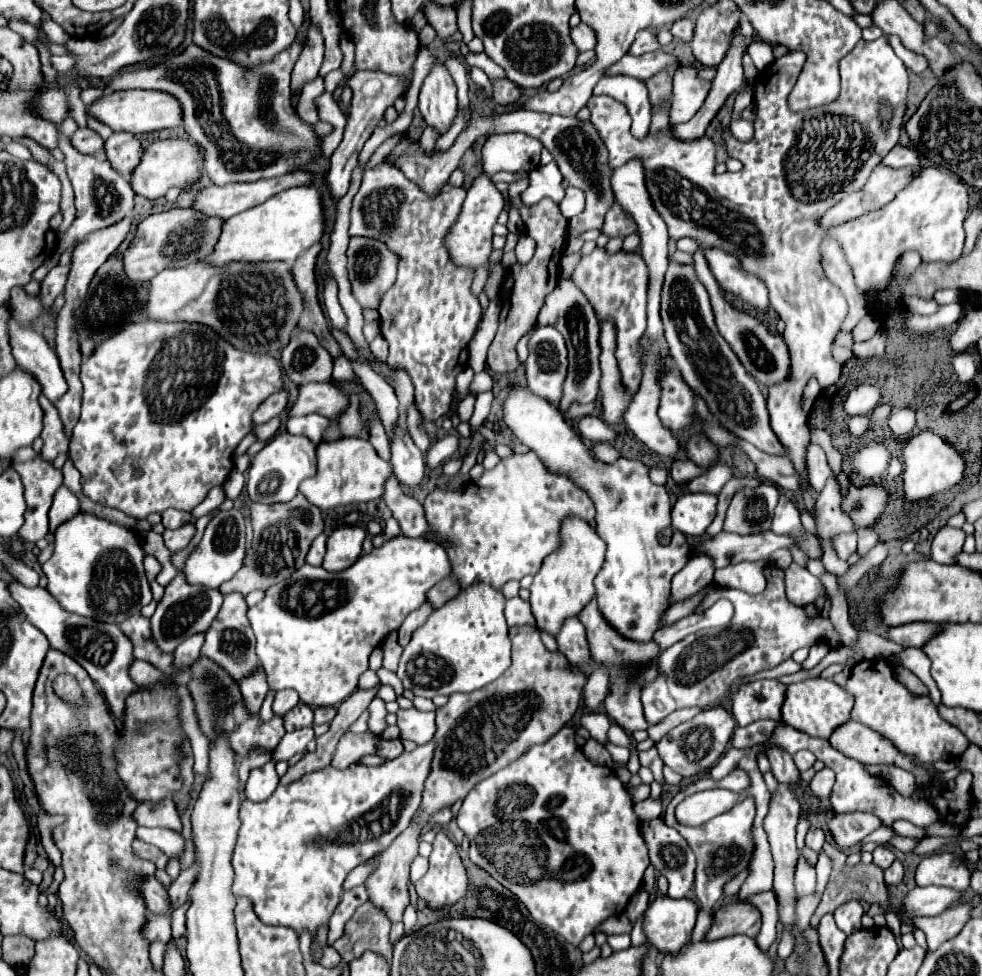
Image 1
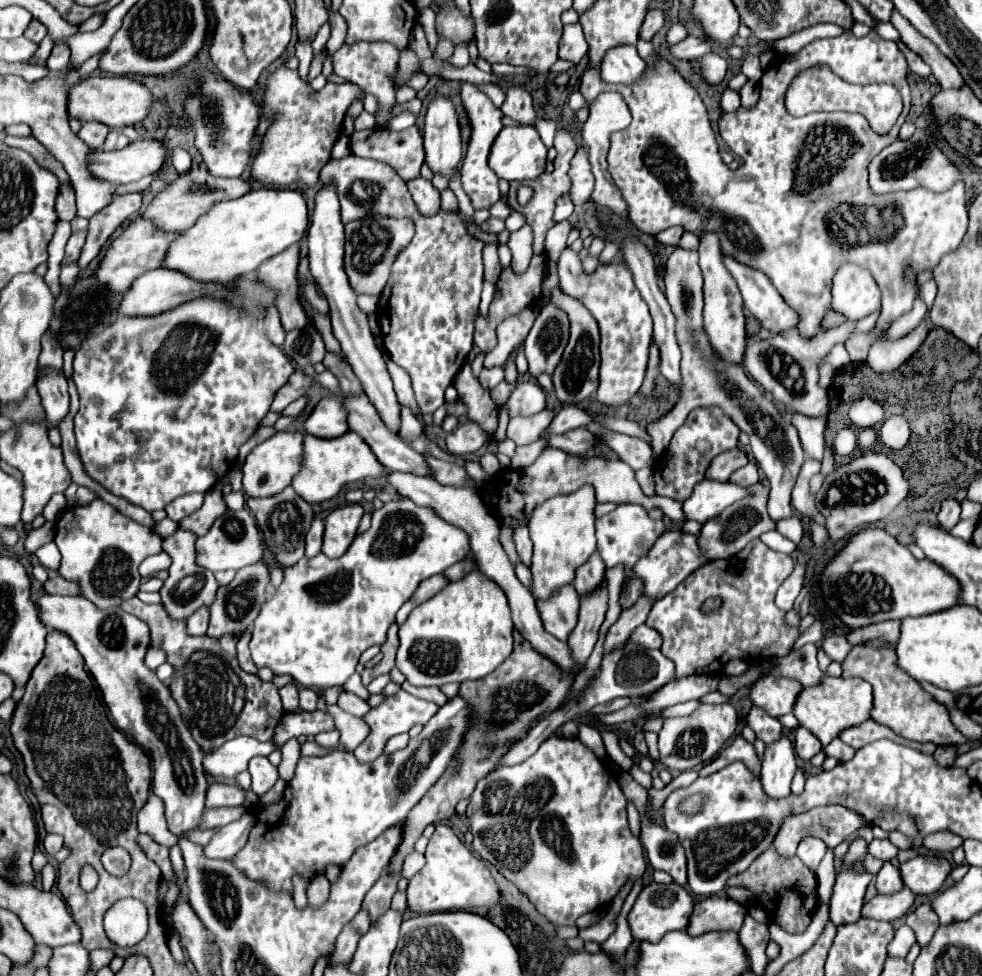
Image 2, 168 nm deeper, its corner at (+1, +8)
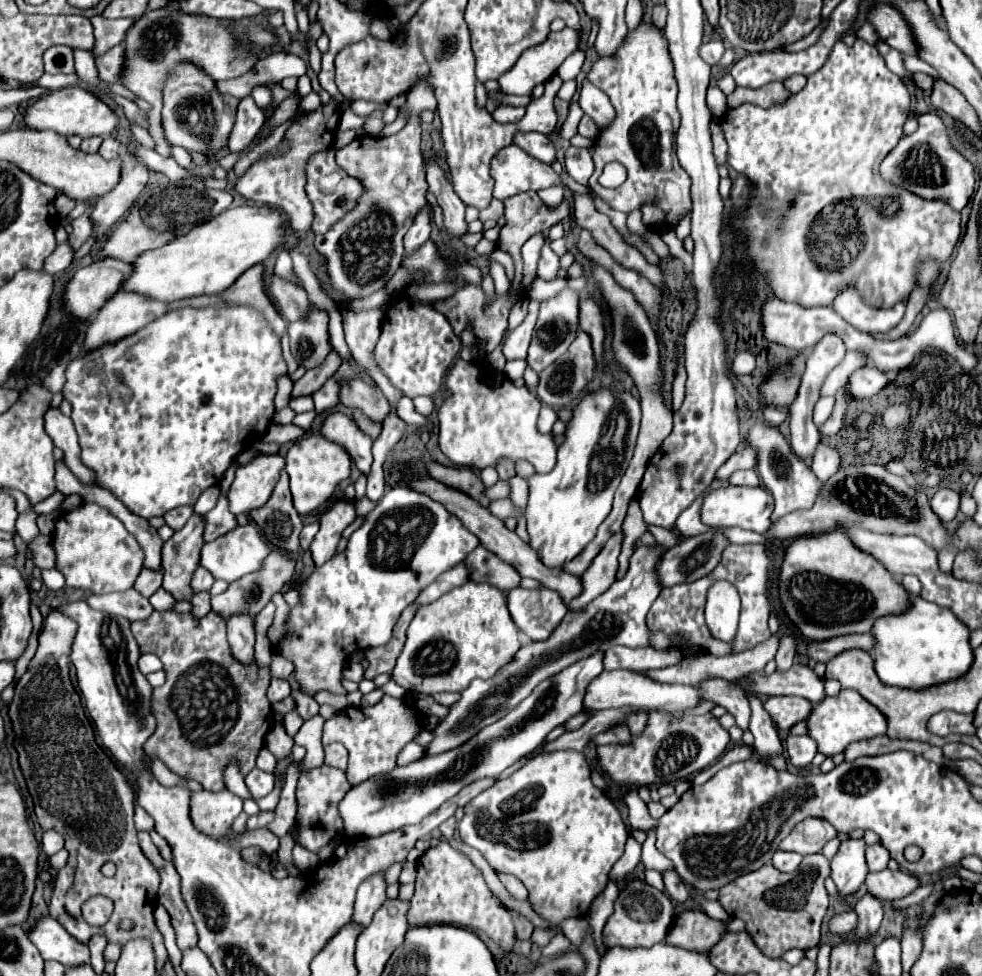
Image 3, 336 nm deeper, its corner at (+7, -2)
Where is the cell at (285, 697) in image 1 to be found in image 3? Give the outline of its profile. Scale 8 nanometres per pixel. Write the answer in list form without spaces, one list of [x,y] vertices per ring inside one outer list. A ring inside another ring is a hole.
[[[273,658],[269,670],[271,670],[273,678],[289,678],[293,666],[289,666],[289,662],[285,662],[285,658]]]

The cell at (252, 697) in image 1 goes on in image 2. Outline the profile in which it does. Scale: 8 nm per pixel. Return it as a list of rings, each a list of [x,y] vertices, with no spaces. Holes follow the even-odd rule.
[[[249,630],[239,636],[239,640],[237,640],[237,658],[239,658],[239,664],[241,664],[241,668],[243,668],[245,672],[257,674],[257,668],[255,668],[251,656],[249,656],[249,646],[247,646],[247,644],[249,644],[249,638],[251,638]]]

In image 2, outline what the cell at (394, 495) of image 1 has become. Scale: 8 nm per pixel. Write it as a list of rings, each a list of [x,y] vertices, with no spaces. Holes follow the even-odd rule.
[[[475,570],[419,604],[399,628],[399,638],[397,668],[413,686],[479,680],[505,662],[513,650],[513,624],[505,592],[491,578]],[[425,640],[449,646],[423,646]]]

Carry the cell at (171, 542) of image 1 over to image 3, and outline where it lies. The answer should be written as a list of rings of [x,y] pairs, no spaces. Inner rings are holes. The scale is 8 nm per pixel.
[[[219,496],[219,502],[217,506],[203,514],[203,540],[205,542],[211,542],[215,540],[217,536],[233,530],[233,526],[237,526],[237,520],[235,516],[229,512],[229,506],[227,506],[227,500],[223,496]]]

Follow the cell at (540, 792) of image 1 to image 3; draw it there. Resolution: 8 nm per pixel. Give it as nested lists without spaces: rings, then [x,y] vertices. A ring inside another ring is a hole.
[[[563,750],[563,752],[549,752],[549,754],[539,754],[535,756],[533,760],[529,760],[521,770],[517,770],[515,774],[511,774],[509,778],[505,780],[497,780],[491,788],[483,790],[479,796],[475,796],[467,806],[465,806],[465,816],[463,820],[459,822],[459,832],[461,832],[461,840],[467,844],[467,846],[473,846],[477,848],[483,858],[489,862],[489,866],[495,870],[495,872],[503,872],[503,874],[513,874],[517,876],[523,886],[529,890],[529,902],[533,906],[533,910],[549,924],[553,926],[559,926],[563,920],[567,918],[581,918],[589,912],[589,906],[591,902],[605,890],[607,882],[609,882],[609,872],[613,868],[613,864],[623,856],[623,850],[625,850],[625,842],[629,838],[629,832],[627,832],[627,826],[617,810],[617,806],[603,794],[603,790],[599,790],[593,782],[591,782],[591,770],[589,770],[589,762],[585,758],[583,752],[575,752],[575,750]]]

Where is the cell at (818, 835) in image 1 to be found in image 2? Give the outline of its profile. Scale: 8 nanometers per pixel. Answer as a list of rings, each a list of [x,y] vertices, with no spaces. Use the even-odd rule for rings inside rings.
[[[807,836],[801,840],[799,848],[797,848],[797,856],[801,858],[801,862],[811,868],[811,870],[817,870],[823,854],[825,854],[827,846],[823,844],[823,840],[819,838],[813,838],[813,836]]]

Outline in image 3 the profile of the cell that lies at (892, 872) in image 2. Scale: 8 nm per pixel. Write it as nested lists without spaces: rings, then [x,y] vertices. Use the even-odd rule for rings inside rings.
[[[863,894],[857,904],[855,904],[855,912],[859,914],[861,922],[859,922],[859,928],[855,930],[857,938],[865,938],[865,936],[873,936],[881,924],[881,918],[883,918],[883,904],[877,896],[873,894]]]

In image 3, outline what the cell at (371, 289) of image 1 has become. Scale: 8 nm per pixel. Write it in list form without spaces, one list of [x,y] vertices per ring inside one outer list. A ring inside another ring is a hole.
[[[425,80],[417,82],[409,94],[407,104],[403,106],[411,112],[407,126],[395,136],[375,138],[375,136],[359,136],[347,146],[337,150],[337,164],[355,178],[361,178],[365,186],[365,198],[351,210],[337,226],[333,226],[327,234],[315,238],[315,248],[329,262],[329,276],[335,294],[345,298],[365,298],[373,292],[387,286],[391,276],[401,266],[403,256],[403,236],[413,222],[413,214],[425,206],[425,162],[419,148],[421,142],[421,110],[435,110],[437,100],[433,90]]]

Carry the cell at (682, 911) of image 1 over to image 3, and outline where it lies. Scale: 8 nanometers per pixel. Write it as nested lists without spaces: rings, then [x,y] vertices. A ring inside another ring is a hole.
[[[639,880],[625,882],[623,886],[621,886],[619,898],[615,902],[615,912],[611,914],[611,918],[607,920],[605,930],[603,930],[605,946],[607,948],[613,948],[613,946],[651,948],[651,946],[663,942],[675,920],[675,908],[673,908],[671,898],[665,892],[659,892],[653,886],[639,882]]]

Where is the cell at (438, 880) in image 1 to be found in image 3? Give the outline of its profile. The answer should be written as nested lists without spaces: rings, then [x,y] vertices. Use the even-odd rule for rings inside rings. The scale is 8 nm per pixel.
[[[441,840],[437,846],[431,846],[417,860],[415,894],[409,902],[407,920],[411,926],[455,924],[469,930],[479,930],[493,938],[507,952],[513,948],[515,942],[515,926],[511,916],[497,904],[497,898],[487,888],[481,872],[471,864],[471,860],[451,848],[447,840]]]

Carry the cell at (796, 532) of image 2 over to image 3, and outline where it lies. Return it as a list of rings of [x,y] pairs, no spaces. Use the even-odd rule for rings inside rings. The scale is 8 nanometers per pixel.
[[[723,486],[717,490],[711,490],[705,494],[701,504],[701,522],[707,526],[739,526],[747,528],[759,534],[767,534],[771,528],[771,510],[773,510],[773,498],[771,494],[761,486]]]

